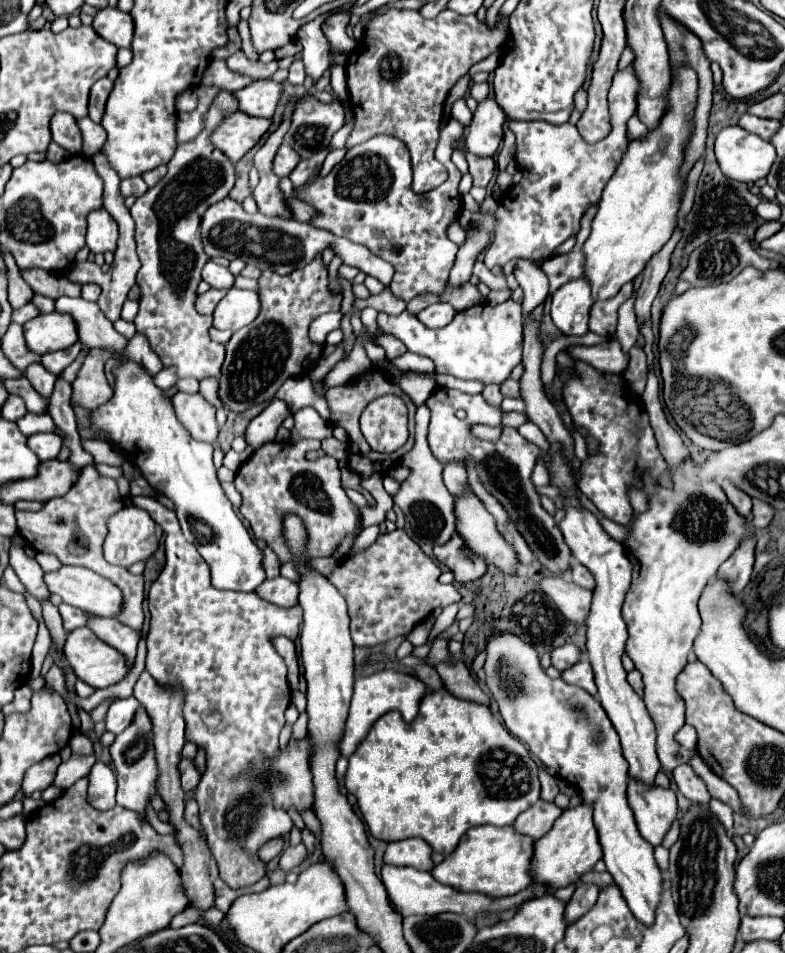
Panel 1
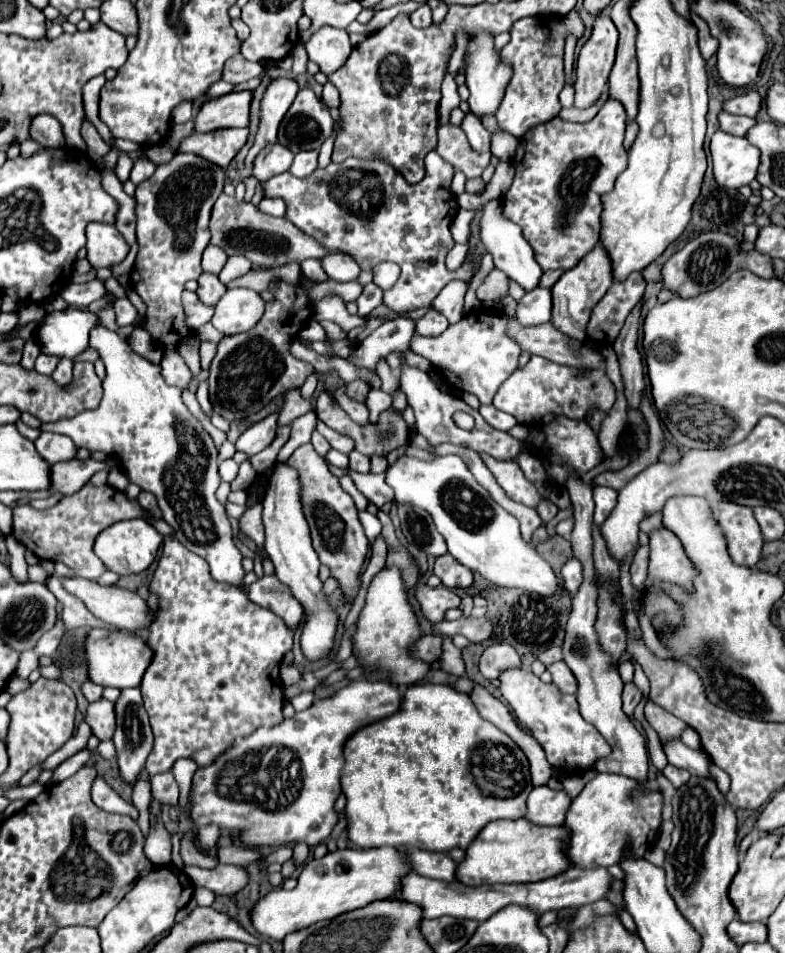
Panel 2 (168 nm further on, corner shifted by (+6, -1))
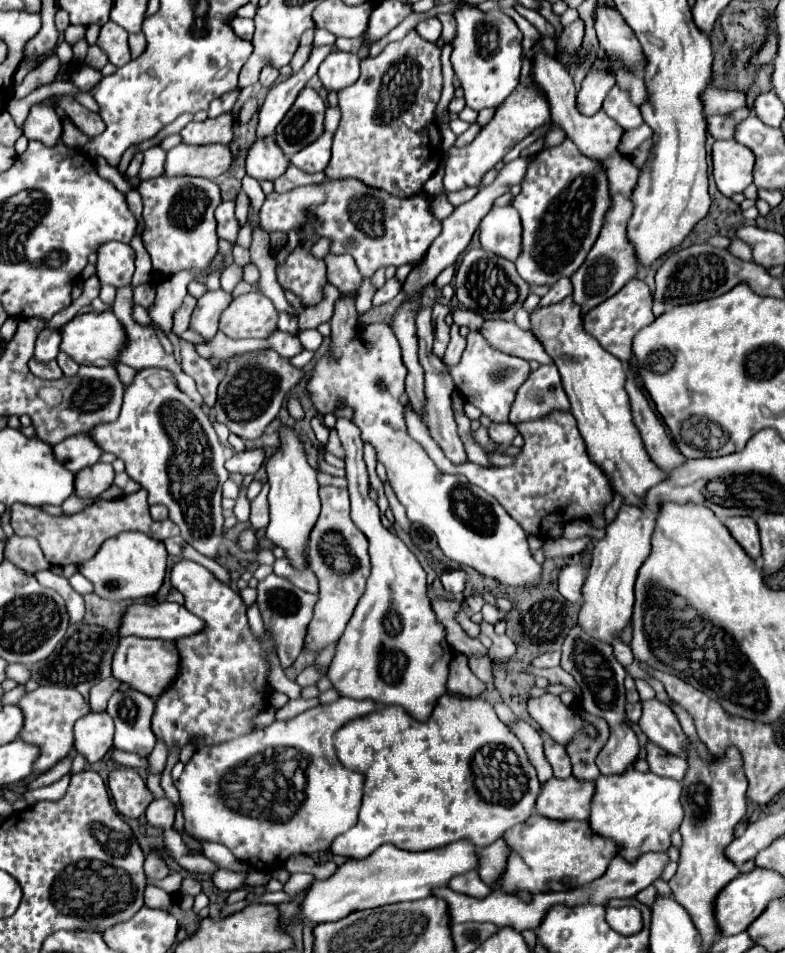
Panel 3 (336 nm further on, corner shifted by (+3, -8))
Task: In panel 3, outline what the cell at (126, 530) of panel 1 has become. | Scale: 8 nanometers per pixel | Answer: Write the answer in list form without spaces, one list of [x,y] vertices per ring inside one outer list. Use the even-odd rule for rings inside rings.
[[[122,532],[106,540],[96,556],[80,566],[80,572],[92,582],[94,594],[104,600],[138,600],[152,596],[160,590],[166,576],[168,552],[162,542],[142,534],[142,532]]]

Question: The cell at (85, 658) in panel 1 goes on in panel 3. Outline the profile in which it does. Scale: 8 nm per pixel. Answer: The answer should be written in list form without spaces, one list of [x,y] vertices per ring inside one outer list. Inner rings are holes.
[[[126,636],[120,638],[120,646],[114,654],[114,662],[112,662],[112,672],[118,680],[128,682],[132,688],[158,698],[160,694],[164,694],[172,680],[176,680],[178,672],[180,672],[180,656],[178,656],[178,648],[174,642],[168,640],[146,640],[146,638],[138,638],[138,636]]]

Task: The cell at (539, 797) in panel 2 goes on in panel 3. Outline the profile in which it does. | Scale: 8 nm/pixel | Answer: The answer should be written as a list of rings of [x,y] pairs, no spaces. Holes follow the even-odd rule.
[[[574,776],[566,780],[550,778],[542,784],[536,808],[542,816],[552,820],[586,820],[594,792],[596,786],[588,780],[576,780]]]

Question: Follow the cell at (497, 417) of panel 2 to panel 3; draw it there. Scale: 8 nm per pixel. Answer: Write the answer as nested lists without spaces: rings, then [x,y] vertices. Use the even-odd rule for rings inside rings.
[[[508,422],[508,424],[490,424],[488,434],[490,434],[490,440],[492,440],[494,444],[498,444],[498,446],[508,446],[518,432],[516,432],[514,424]]]

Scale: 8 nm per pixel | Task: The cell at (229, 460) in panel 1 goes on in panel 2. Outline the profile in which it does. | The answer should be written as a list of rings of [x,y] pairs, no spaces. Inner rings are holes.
[[[225,459],[225,461],[221,461],[221,463],[219,463],[221,479],[223,479],[223,481],[227,481],[227,483],[231,483],[231,481],[237,477],[237,469],[239,469],[239,465],[237,465],[233,459]]]

